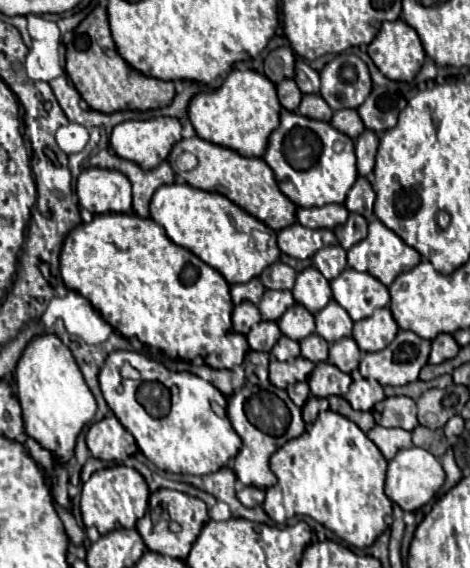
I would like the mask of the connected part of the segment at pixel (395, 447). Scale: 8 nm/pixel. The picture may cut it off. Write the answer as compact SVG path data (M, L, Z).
M374 426L368 432L368 438L380 448L386 460L390 460L398 450L410 448L412 446L412 434L404 428L384 428L384 426Z

